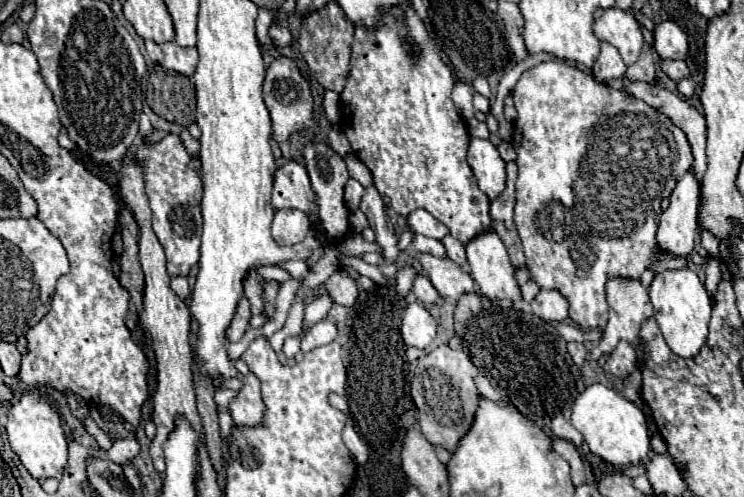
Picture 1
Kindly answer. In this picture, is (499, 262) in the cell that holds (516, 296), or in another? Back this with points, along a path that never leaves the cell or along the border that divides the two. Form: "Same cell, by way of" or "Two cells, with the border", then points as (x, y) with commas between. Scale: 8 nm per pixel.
Same cell, by way of (506, 279)

